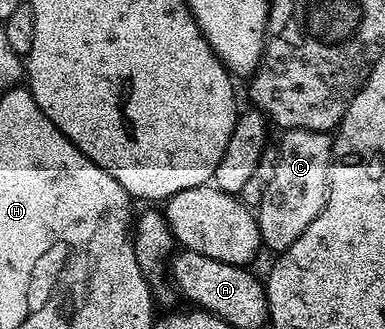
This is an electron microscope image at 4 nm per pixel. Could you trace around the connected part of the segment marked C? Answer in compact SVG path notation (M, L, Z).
M287 129L278 142L278 165L274 177L263 184L264 196L260 199L260 208L254 214L260 230L260 241L272 253L290 249L302 233L306 233L310 221L322 213L328 196L328 174L332 164L333 136L326 131L314 129Z

